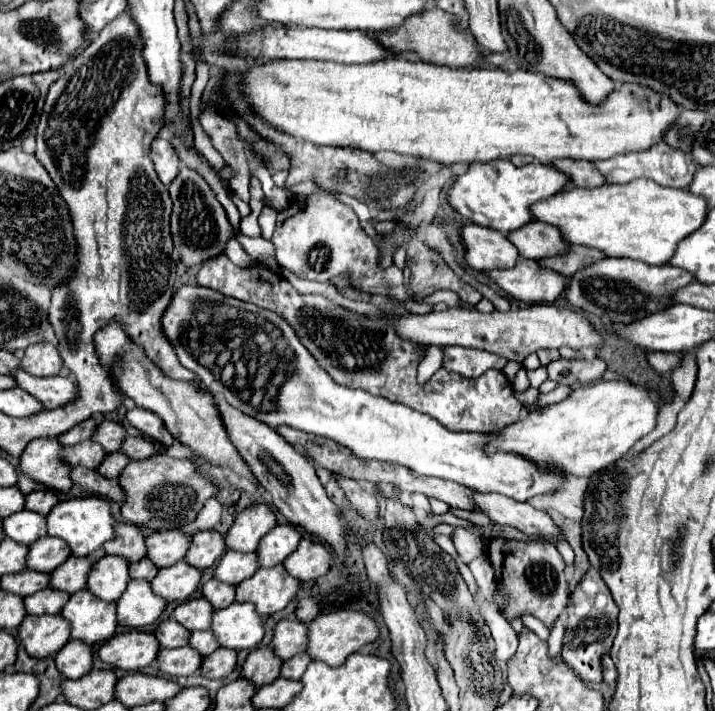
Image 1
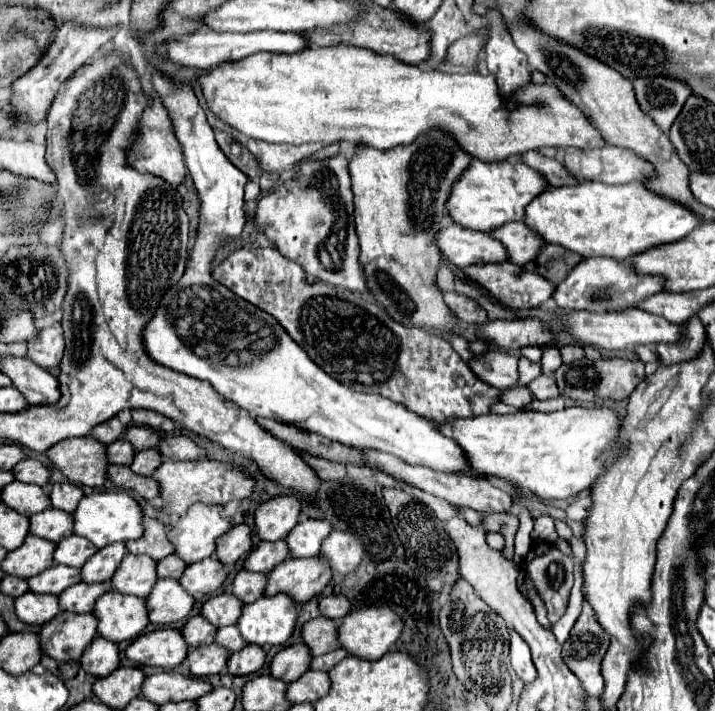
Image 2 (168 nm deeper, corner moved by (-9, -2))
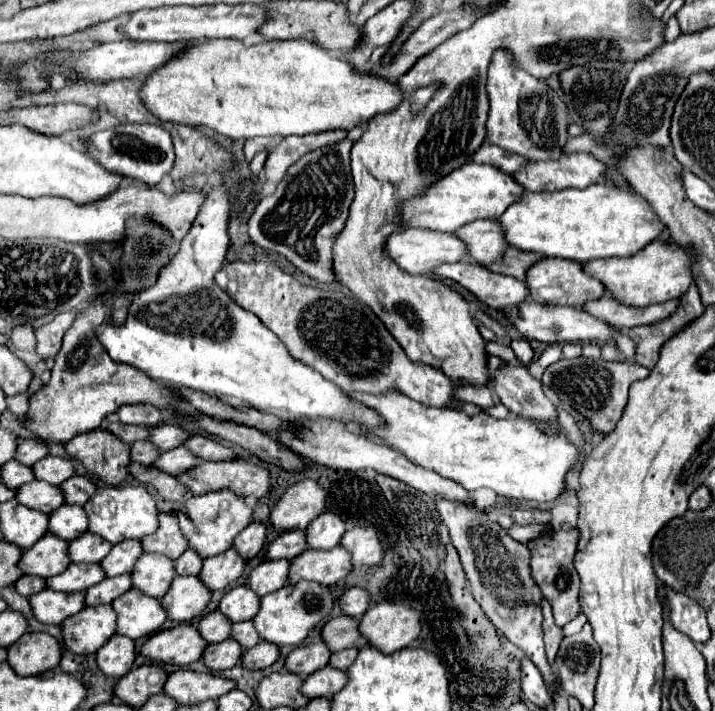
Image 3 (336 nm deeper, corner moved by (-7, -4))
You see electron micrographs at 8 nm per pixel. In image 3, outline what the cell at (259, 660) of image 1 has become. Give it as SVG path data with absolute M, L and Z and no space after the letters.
M326 642L298 646L286 658L286 670L296 672L302 678L308 678L312 672L324 668L330 662L330 654L332 652L326 646Z

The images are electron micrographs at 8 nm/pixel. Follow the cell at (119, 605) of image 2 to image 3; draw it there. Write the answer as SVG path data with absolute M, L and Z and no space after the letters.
M132 588L124 596L116 598L112 602L118 614L118 634L124 634L132 640L138 640L142 636L152 636L162 628L162 624L168 620L166 610L162 608L158 598L146 596L144 592Z

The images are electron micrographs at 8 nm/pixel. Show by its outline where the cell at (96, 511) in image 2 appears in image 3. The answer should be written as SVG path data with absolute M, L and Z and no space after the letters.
M104 486L90 496L90 500L84 504L84 510L90 518L90 532L96 532L98 536L104 536L112 544L118 544L120 540L128 538L142 538L158 530L158 508L154 496L146 490L146 486Z

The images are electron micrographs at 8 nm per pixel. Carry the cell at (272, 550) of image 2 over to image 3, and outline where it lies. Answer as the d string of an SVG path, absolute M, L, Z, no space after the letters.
M288 530L280 534L266 552L266 560L270 558L294 558L306 550L306 530Z

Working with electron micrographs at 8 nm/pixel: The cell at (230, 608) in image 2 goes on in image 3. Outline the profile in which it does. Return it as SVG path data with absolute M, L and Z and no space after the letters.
M248 586L232 588L220 602L220 612L224 612L232 622L252 620L260 610L260 596Z

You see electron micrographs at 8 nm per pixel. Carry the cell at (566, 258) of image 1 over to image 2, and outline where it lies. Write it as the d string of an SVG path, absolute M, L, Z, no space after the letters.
M548 244L546 248L542 248L542 254L538 254L538 258L534 262L528 262L524 268L530 272L538 272L540 276L550 280L552 284L558 284L582 260L584 258L580 254L564 250L562 246L556 246L556 244Z

